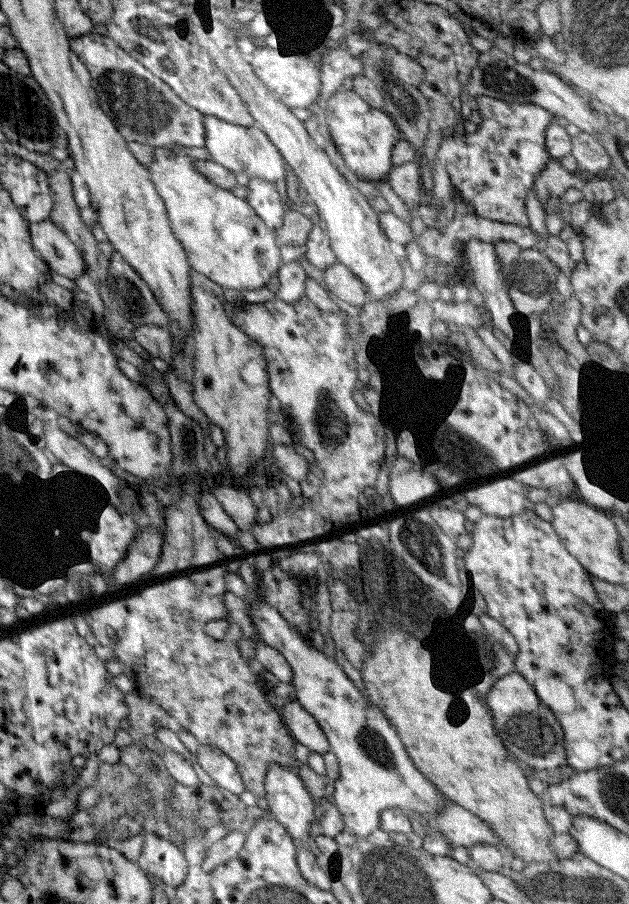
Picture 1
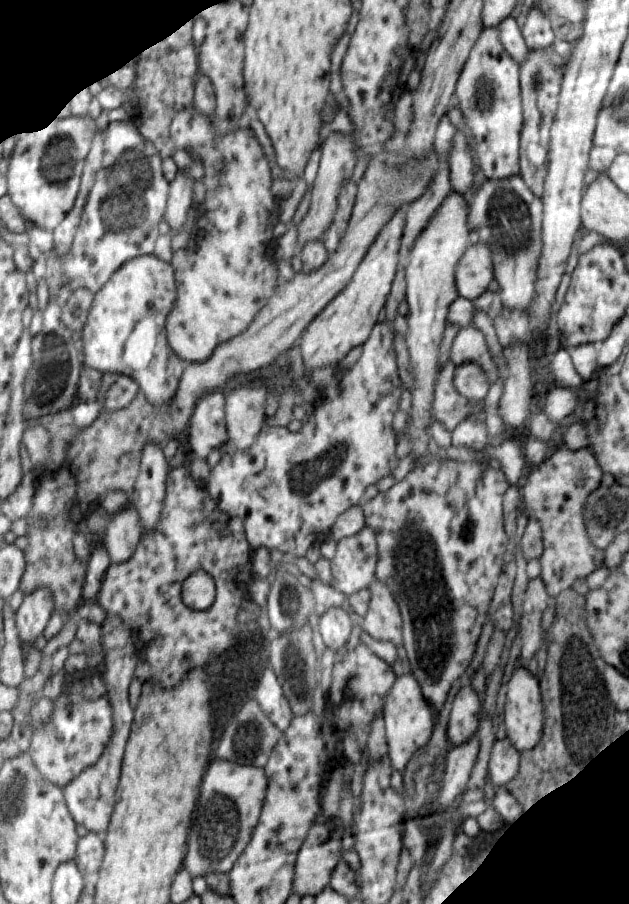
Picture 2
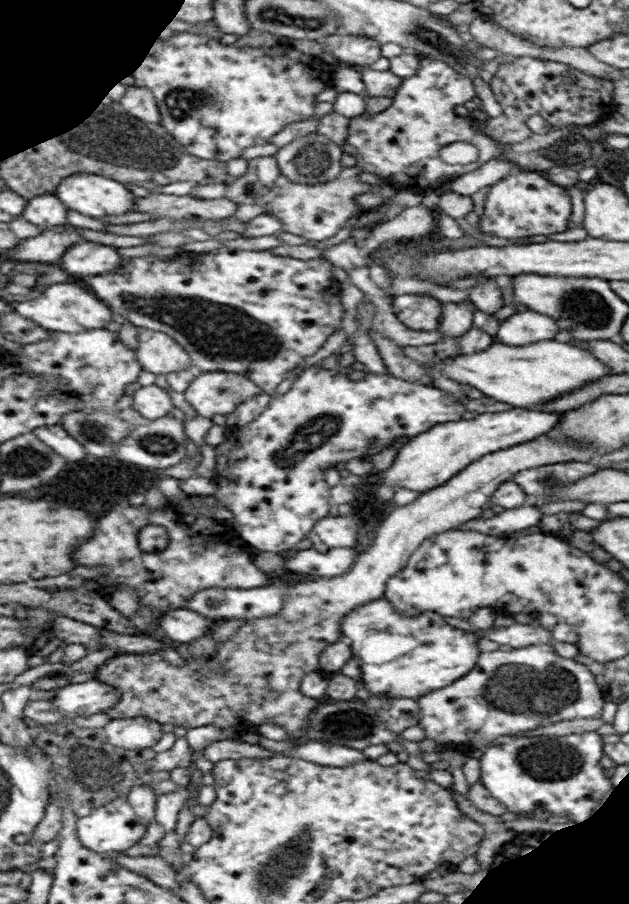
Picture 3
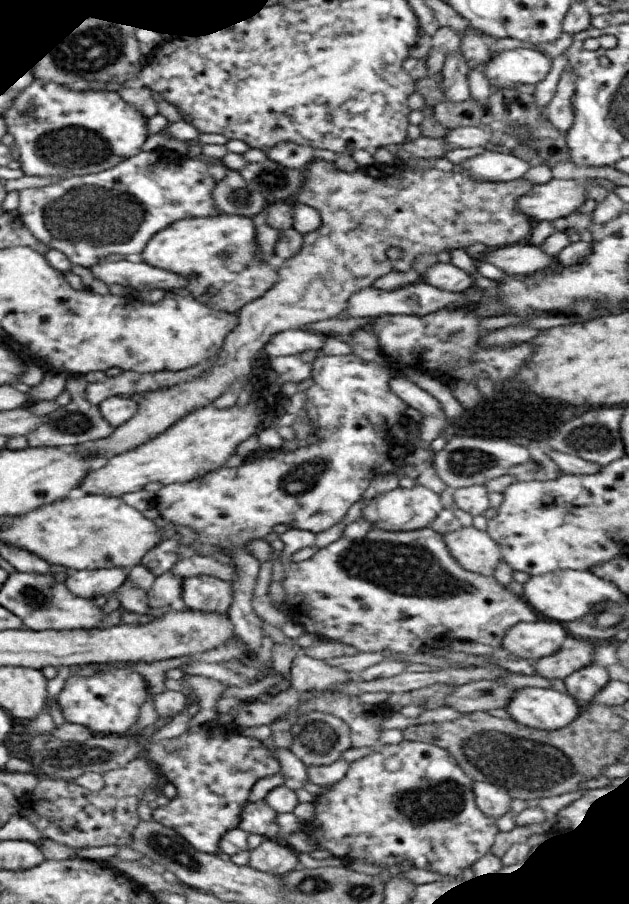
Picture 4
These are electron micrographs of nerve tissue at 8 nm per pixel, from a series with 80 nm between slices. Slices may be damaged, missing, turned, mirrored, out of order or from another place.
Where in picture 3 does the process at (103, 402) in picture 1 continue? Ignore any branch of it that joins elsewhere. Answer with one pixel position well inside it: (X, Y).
(453, 574)

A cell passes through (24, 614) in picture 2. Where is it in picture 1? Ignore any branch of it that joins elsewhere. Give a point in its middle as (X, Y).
(287, 798)

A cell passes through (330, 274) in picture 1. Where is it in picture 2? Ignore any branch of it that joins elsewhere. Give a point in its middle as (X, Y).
(469, 380)

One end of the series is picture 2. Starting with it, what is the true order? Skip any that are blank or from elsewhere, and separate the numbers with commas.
2, 3, 4, 1

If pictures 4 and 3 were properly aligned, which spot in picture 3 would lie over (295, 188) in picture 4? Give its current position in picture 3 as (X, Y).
(328, 716)

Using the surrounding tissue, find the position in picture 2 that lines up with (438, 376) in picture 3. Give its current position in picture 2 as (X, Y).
(413, 344)

